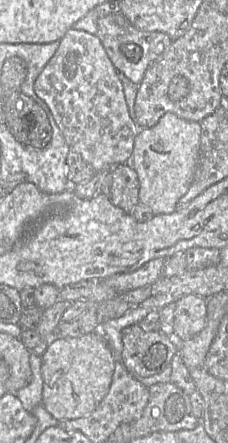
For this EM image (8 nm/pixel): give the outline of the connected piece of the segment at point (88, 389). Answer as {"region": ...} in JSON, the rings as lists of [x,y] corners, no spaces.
{"region":[[[100,331],[77,338],[52,337],[41,356],[45,409],[58,421],[93,412],[108,393],[115,370],[112,349]]]}

